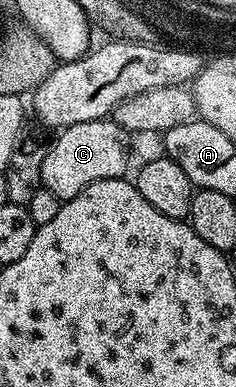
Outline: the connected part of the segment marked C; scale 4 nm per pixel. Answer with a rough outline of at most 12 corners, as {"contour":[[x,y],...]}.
{"contour":[[115,119],[59,133],[41,185],[60,201],[127,170],[129,133]]}

